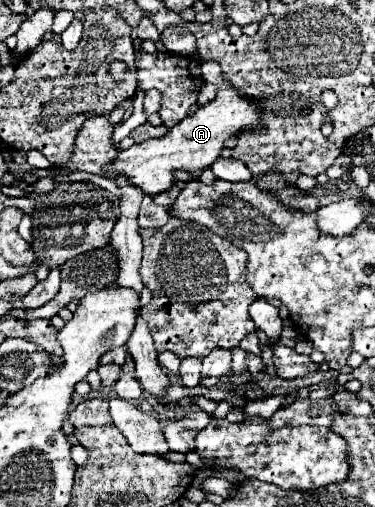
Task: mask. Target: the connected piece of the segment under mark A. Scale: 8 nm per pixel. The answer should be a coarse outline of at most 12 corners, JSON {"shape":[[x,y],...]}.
{"shape":[[200,62],[216,98],[108,166],[144,194],[198,178],[226,140],[262,126],[260,100]]}

